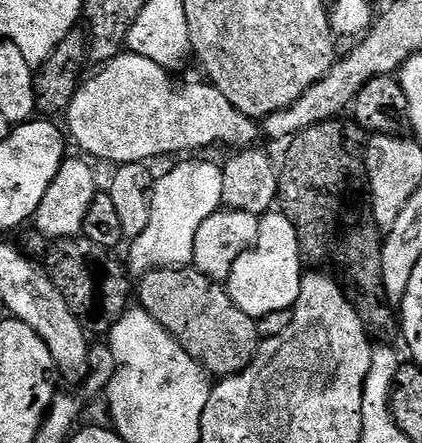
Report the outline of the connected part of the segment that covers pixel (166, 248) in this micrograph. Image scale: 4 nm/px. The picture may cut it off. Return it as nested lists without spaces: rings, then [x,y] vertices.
[[[191,163],[188,167],[175,167],[168,175],[154,180],[151,192],[151,212],[149,225],[145,225],[145,233],[130,240],[132,276],[141,277],[154,267],[190,267],[195,262],[193,257],[193,241],[197,241],[197,229],[201,229],[201,221],[205,221],[213,212],[223,207],[223,168],[215,163]]]

